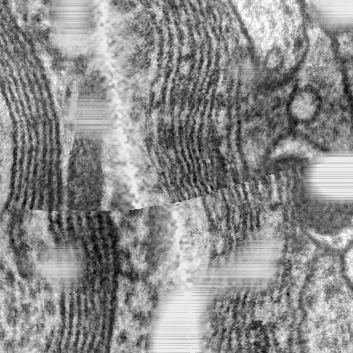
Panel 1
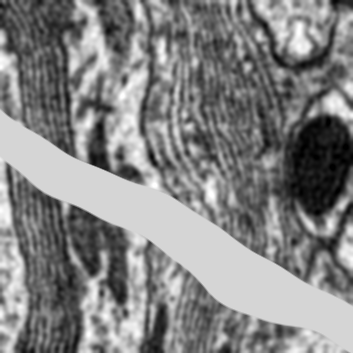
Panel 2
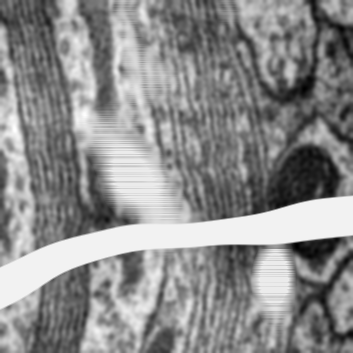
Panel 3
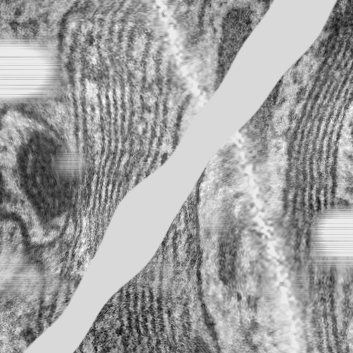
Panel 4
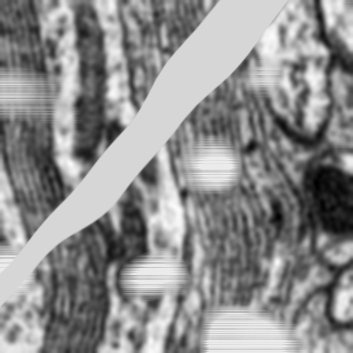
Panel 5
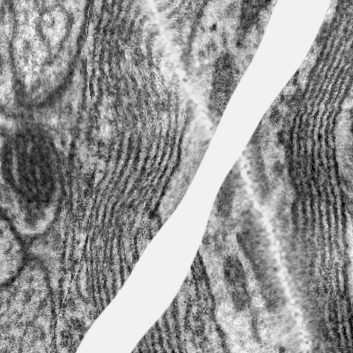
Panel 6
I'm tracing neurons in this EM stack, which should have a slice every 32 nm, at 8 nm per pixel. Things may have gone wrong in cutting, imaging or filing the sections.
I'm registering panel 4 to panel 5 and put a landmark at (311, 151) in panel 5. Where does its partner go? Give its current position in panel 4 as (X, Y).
(41, 115)

